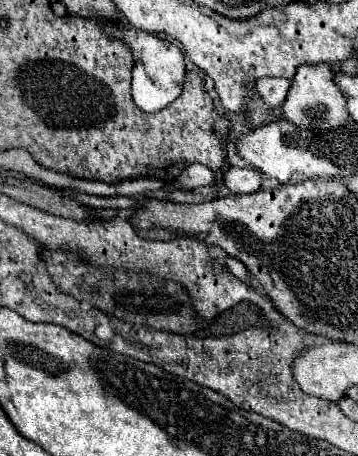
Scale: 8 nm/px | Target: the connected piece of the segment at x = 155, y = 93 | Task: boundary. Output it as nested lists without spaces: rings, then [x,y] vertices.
[[[124,18],[120,22],[112,22],[112,24],[96,20],[96,24],[110,38],[116,38],[116,40],[128,44],[128,48],[132,50],[132,58],[134,58],[132,96],[134,96],[134,102],[136,102],[138,108],[142,108],[144,112],[158,112],[158,110],[166,108],[170,102],[174,102],[180,96],[186,66],[184,66],[184,56],[182,56],[178,46],[174,46],[172,42],[168,42],[168,40],[156,36],[156,34],[132,28]]]

